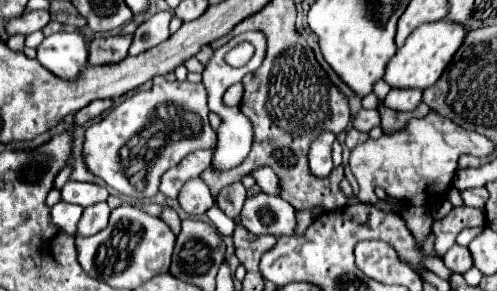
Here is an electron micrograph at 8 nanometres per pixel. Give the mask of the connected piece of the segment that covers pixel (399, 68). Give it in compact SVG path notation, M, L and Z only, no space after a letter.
M449 20L421 24L409 36L405 46L399 48L397 54L389 60L383 80L393 88L421 88L421 90L429 88L439 80L449 60L457 54L457 48L461 48L461 44L465 42L465 36L467 36L467 28L461 24L453 24Z

